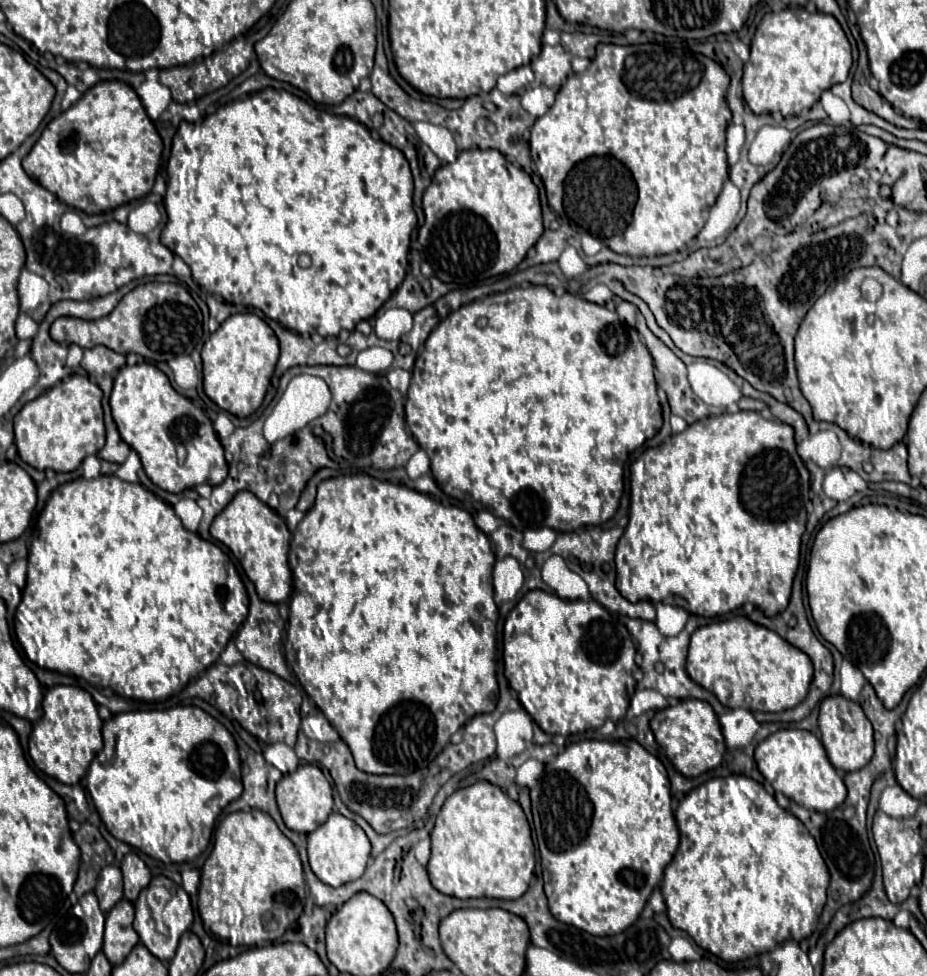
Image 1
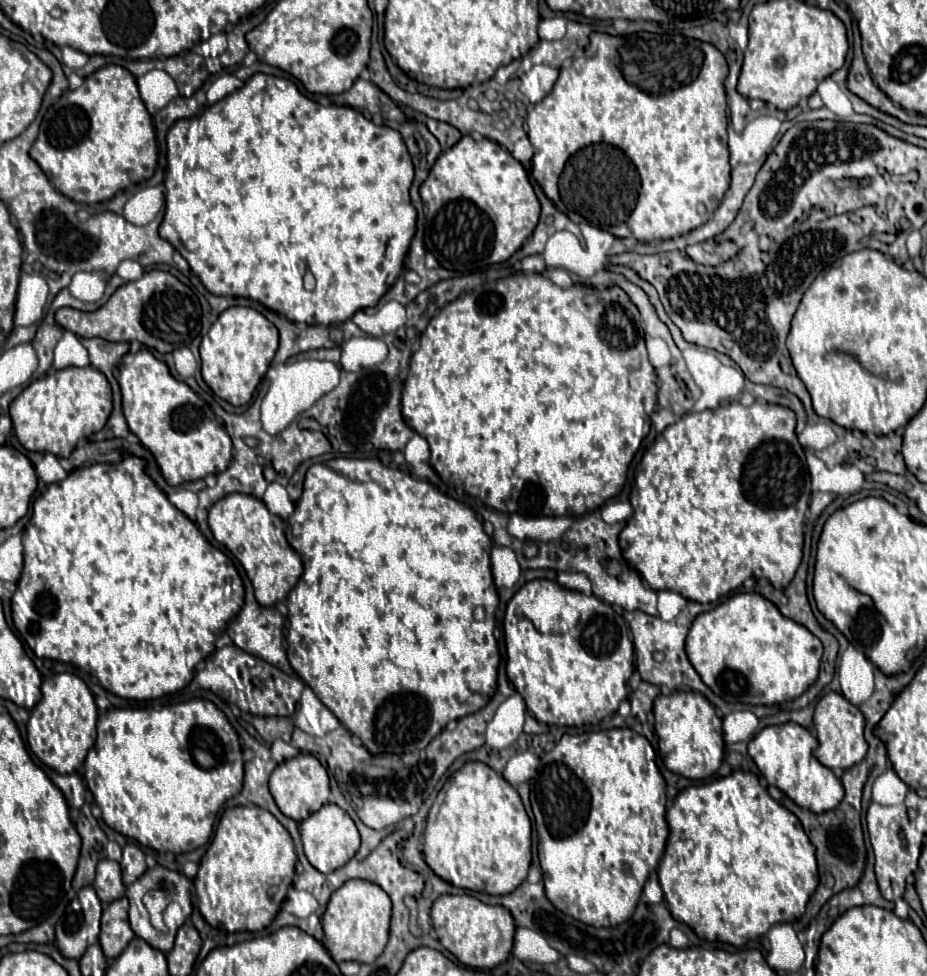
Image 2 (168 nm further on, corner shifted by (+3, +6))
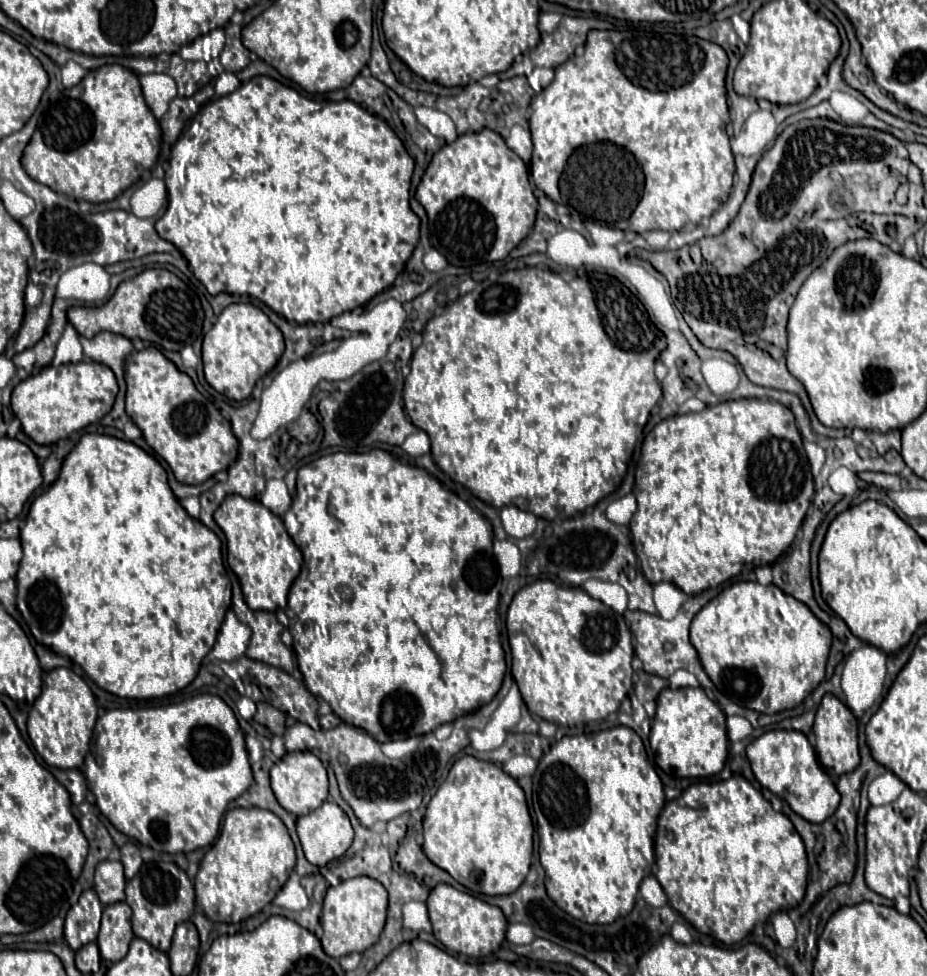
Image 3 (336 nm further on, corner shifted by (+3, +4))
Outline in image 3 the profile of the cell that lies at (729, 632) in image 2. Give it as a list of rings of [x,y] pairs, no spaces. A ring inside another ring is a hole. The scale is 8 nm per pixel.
[[[740,581],[726,587],[718,597],[702,607],[702,611],[698,611],[690,625],[690,643],[694,643],[706,675],[720,693],[758,713],[778,713],[802,703],[802,699],[822,683],[832,633],[804,603],[784,595],[778,587]]]

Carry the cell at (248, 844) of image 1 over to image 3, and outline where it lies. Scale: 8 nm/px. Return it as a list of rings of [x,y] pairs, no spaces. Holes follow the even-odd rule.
[[[232,809],[226,813],[220,835],[212,849],[204,855],[200,861],[200,871],[194,879],[196,887],[196,905],[204,911],[204,915],[218,923],[240,923],[256,913],[260,913],[282,889],[282,885],[288,881],[292,869],[296,865],[296,853],[294,843],[284,827],[284,823],[266,809]]]

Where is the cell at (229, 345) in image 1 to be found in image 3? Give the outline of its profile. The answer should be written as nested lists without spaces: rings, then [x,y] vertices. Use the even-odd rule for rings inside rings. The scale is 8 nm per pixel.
[[[234,303],[218,315],[214,327],[205,334],[202,346],[206,381],[228,399],[244,401],[250,397],[256,381],[278,363],[284,351],[284,339],[280,329],[258,307]]]

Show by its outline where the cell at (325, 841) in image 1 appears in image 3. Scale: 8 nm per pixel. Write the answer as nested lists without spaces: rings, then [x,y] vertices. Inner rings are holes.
[[[324,801],[316,811],[310,811],[308,815],[298,817],[296,827],[298,827],[298,837],[302,843],[304,855],[316,867],[324,867],[326,863],[340,859],[354,841],[354,829],[350,825],[348,815],[336,803],[330,803],[330,801]]]

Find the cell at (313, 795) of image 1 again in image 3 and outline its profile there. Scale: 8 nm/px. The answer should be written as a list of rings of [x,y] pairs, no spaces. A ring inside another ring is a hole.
[[[294,751],[286,753],[272,769],[270,769],[270,785],[282,807],[292,815],[300,817],[314,809],[318,809],[328,797],[328,775],[322,761],[310,751]]]

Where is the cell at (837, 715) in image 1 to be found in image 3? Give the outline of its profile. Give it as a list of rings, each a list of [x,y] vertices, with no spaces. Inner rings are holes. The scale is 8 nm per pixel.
[[[826,693],[814,721],[814,735],[816,735],[816,753],[820,765],[836,775],[850,773],[860,763],[860,747],[858,747],[858,719],[854,713],[832,693]]]

